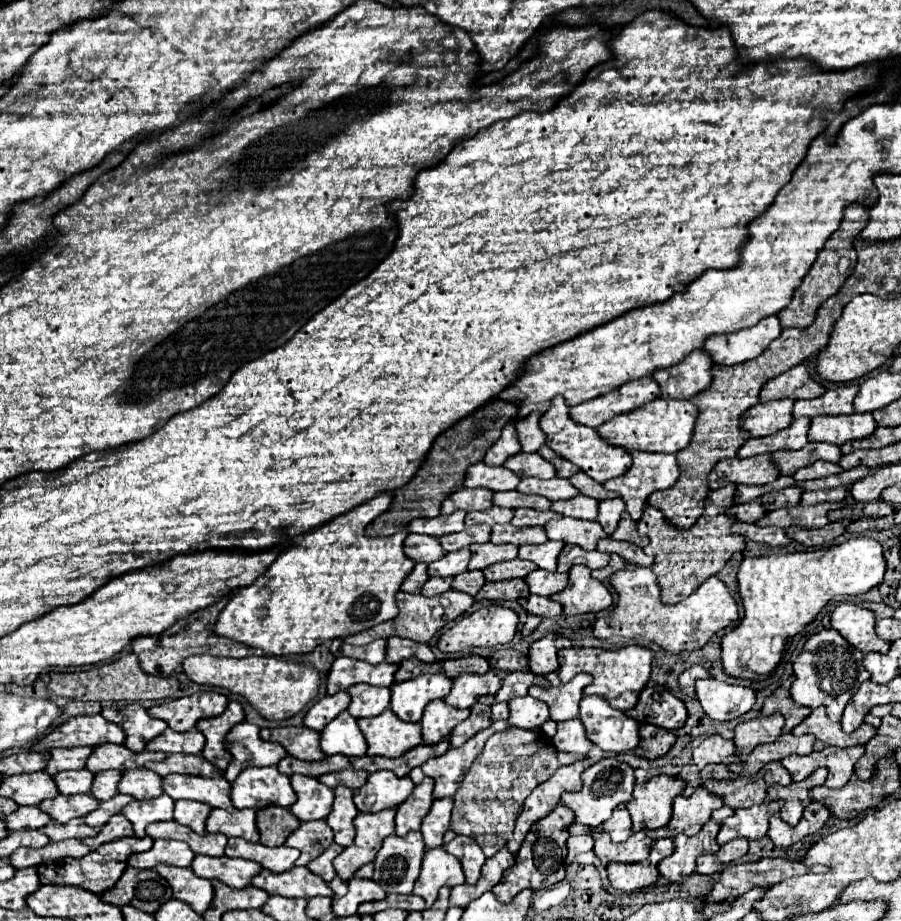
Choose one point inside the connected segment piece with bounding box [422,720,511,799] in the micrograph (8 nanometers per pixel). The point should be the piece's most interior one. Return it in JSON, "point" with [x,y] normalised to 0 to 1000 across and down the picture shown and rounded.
{"point":[496,837]}

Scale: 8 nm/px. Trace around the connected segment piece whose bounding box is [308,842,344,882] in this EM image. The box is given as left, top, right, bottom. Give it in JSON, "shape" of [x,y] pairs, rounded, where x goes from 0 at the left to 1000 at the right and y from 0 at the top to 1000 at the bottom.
{"shape":[[[371,914],[371,916],[364,919],[364,923],[360,923],[351,934],[346,934],[346,936],[342,938],[342,942],[344,942],[349,949],[353,949],[355,953],[360,953],[362,958],[366,958],[366,955],[373,951],[371,940],[368,940],[368,934],[371,934],[380,923],[382,923],[382,921]]]}

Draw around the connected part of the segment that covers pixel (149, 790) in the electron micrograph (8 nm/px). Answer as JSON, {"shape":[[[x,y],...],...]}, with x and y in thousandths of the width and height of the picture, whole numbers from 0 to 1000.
{"shape":[[[151,834],[135,840],[135,847],[131,851],[133,862],[144,862],[151,869],[166,869],[178,864],[180,858],[180,843],[164,836],[164,834]]]}

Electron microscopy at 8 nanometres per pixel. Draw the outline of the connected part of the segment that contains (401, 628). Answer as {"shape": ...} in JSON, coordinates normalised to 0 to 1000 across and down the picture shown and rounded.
{"shape":[[[497,641],[493,643],[491,647],[479,647],[479,649],[473,649],[468,645],[453,645],[453,643],[442,643],[442,669],[426,675],[426,678],[420,678],[411,684],[402,684],[397,688],[391,688],[391,691],[384,691],[382,697],[386,699],[395,699],[395,701],[404,701],[417,693],[433,693],[433,691],[444,691],[444,693],[455,693],[459,697],[475,697],[486,684],[491,684],[497,675],[506,673],[508,669],[513,669],[522,658],[526,656],[526,649],[522,645],[515,645],[515,643],[506,643],[506,641]]]}

